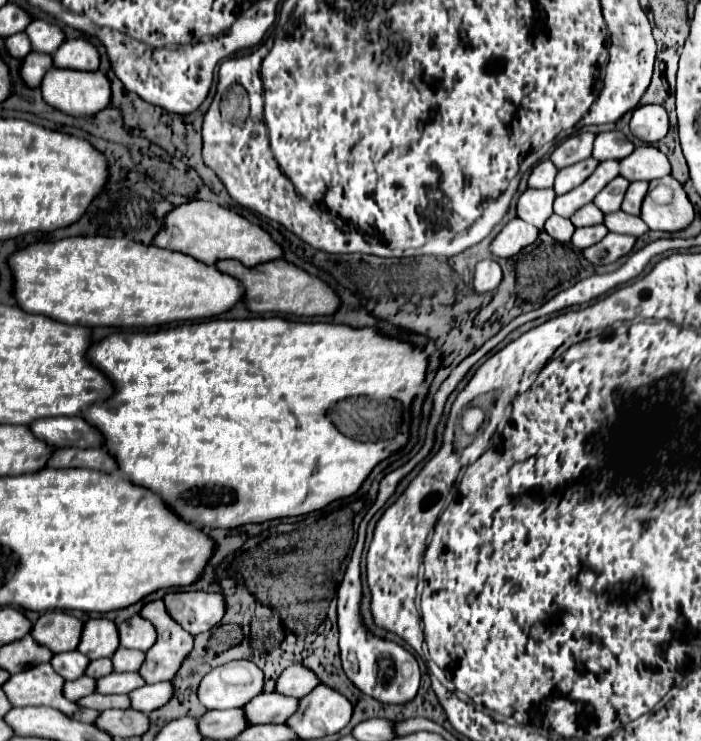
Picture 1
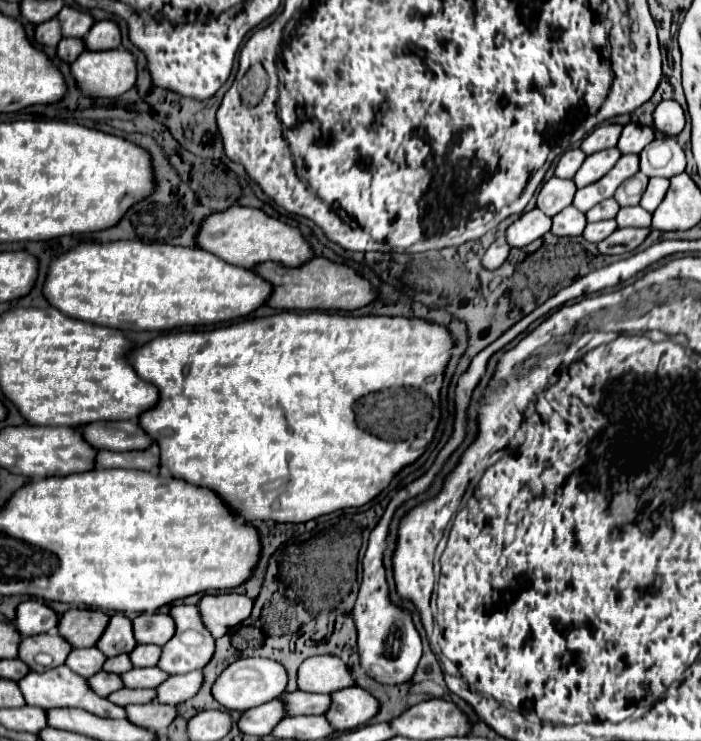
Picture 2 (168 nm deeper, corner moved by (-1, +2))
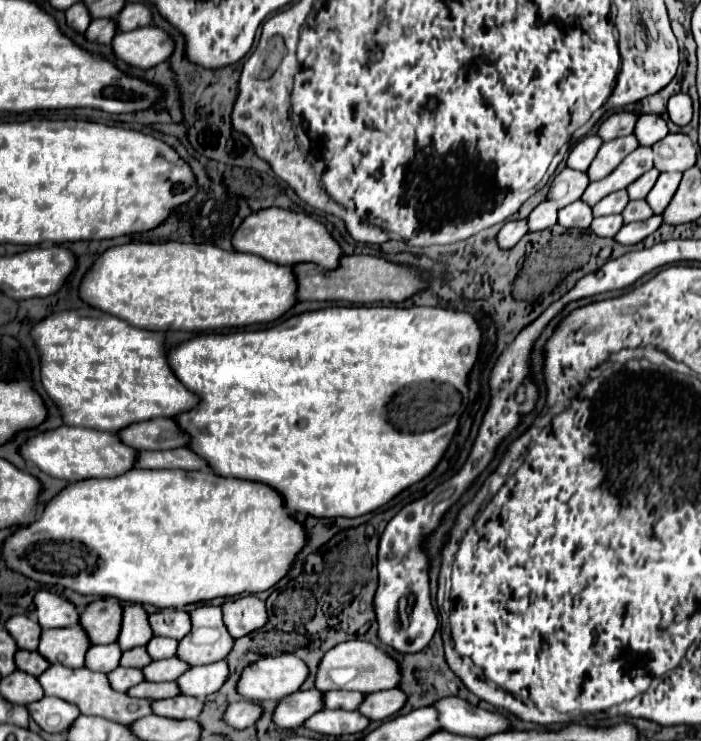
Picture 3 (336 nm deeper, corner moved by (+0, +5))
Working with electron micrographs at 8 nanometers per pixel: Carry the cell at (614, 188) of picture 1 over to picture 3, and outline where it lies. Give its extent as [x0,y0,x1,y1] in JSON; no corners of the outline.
[627,168,659,200]

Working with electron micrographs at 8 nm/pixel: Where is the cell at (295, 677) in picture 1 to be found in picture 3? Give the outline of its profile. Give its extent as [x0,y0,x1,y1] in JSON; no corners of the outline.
[315,640,399,692]

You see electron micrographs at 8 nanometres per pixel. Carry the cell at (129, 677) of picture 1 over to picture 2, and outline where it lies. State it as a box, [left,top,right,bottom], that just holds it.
[122,667,170,687]

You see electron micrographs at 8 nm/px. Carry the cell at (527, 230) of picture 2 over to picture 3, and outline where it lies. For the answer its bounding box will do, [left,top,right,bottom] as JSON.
[527,200,557,232]

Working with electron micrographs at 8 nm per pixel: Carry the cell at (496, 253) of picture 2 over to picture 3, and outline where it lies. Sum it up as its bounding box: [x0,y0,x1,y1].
[497,220,527,250]

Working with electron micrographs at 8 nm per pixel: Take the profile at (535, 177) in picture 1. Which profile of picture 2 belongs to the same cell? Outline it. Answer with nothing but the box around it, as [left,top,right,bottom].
[554,147,586,179]

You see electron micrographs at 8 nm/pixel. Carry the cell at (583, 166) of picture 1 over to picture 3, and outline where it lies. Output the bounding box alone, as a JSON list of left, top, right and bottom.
[587,134,639,182]

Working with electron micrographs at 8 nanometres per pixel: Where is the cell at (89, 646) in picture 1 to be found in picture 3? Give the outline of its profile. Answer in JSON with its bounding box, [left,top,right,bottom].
[117,604,153,650]

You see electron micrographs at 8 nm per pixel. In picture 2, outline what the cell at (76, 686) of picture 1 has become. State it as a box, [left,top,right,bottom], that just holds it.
[90,671,124,697]

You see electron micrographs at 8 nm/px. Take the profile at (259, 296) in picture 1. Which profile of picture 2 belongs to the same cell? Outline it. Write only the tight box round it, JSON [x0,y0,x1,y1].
[256,257,378,311]

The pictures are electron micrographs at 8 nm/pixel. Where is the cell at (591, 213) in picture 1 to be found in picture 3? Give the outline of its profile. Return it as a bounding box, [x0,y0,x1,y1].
[593,190,629,216]

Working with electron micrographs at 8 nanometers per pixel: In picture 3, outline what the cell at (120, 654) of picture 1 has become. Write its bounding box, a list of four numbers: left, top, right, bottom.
[147,636,177,660]

